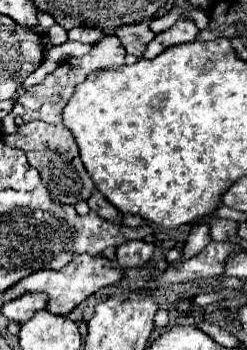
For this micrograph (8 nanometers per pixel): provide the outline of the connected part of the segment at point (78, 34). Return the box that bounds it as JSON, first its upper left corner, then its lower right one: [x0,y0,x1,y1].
[69,27,103,43]

